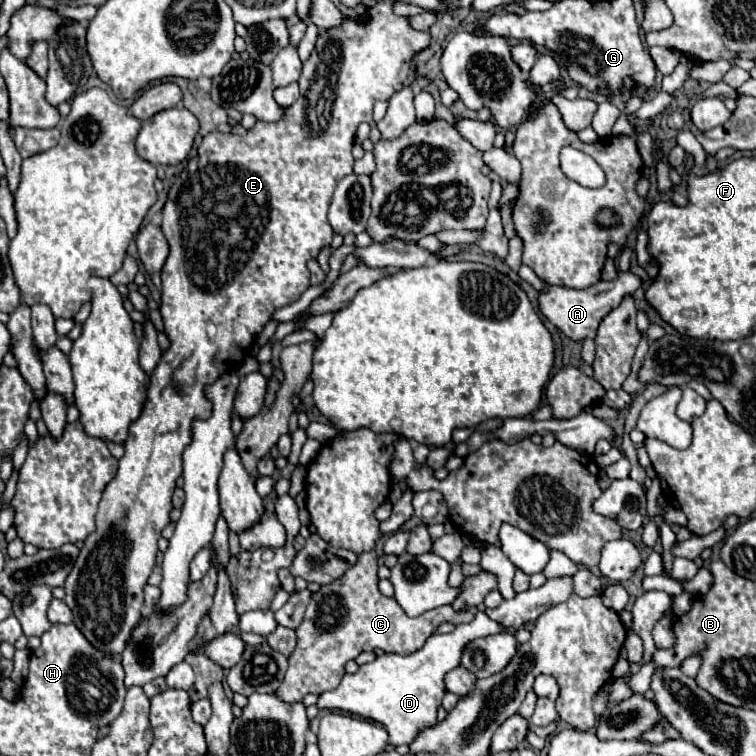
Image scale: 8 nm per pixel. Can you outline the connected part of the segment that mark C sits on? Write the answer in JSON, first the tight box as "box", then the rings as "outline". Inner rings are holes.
{"box":[276,551,474,703],"outline":[[[374,551],[362,553],[358,561],[340,579],[322,585],[320,591],[312,595],[306,609],[306,617],[296,629],[298,645],[288,659],[290,665],[286,677],[280,689],[276,691],[286,703],[302,701],[306,693],[320,695],[324,691],[334,689],[344,675],[344,663],[356,659],[362,651],[416,651],[424,645],[424,639],[428,639],[428,635],[432,635],[432,631],[442,623],[468,623],[474,617],[472,613],[456,613],[450,605],[436,607],[418,617],[404,615],[404,611],[400,611],[400,605],[394,599],[384,597],[378,591],[376,561],[378,557]]]}

